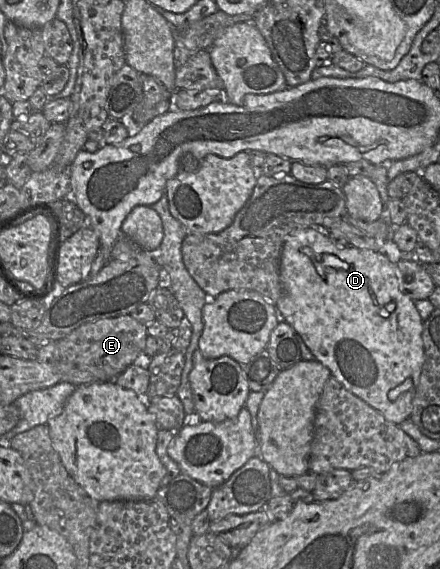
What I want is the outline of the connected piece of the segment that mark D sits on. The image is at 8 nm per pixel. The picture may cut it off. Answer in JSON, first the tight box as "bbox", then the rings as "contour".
{"bbox":[275,227,424,425],"contour":[[[317,227],[299,228],[290,232],[283,244],[280,259],[280,280],[283,294],[275,307],[284,320],[301,336],[307,347],[315,356],[315,360],[327,367],[343,387],[362,399],[369,406],[379,411],[386,420],[396,425],[410,418],[412,402],[419,383],[419,378],[424,363],[424,347],[422,341],[423,319],[415,306],[415,301],[406,296],[400,289],[397,277],[396,263],[392,262],[384,252],[360,249],[354,246],[339,248],[327,236],[328,232]]]}

